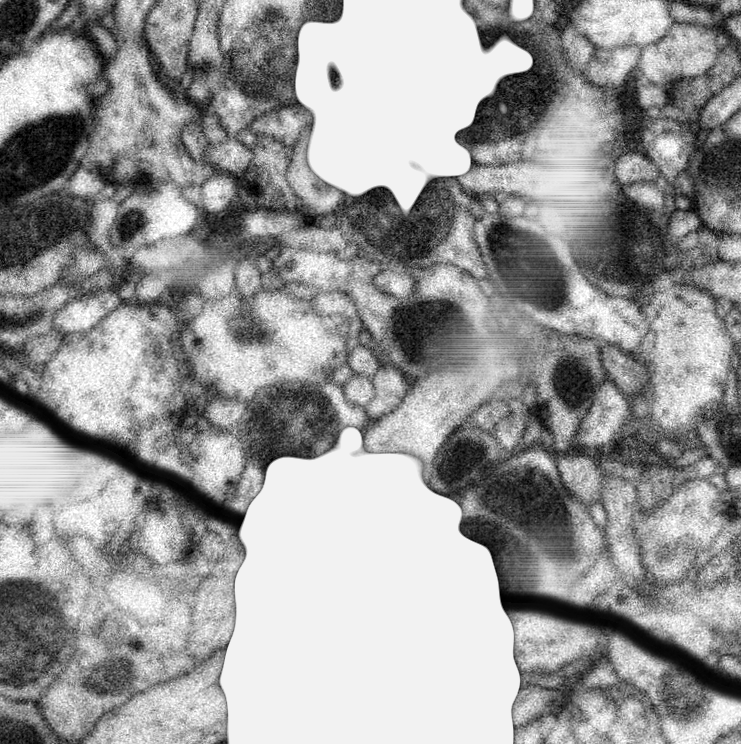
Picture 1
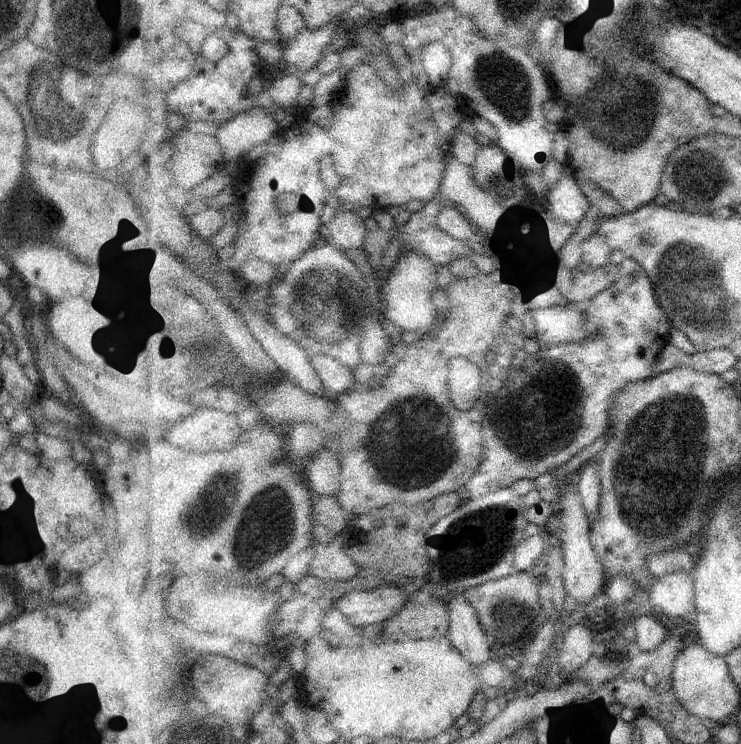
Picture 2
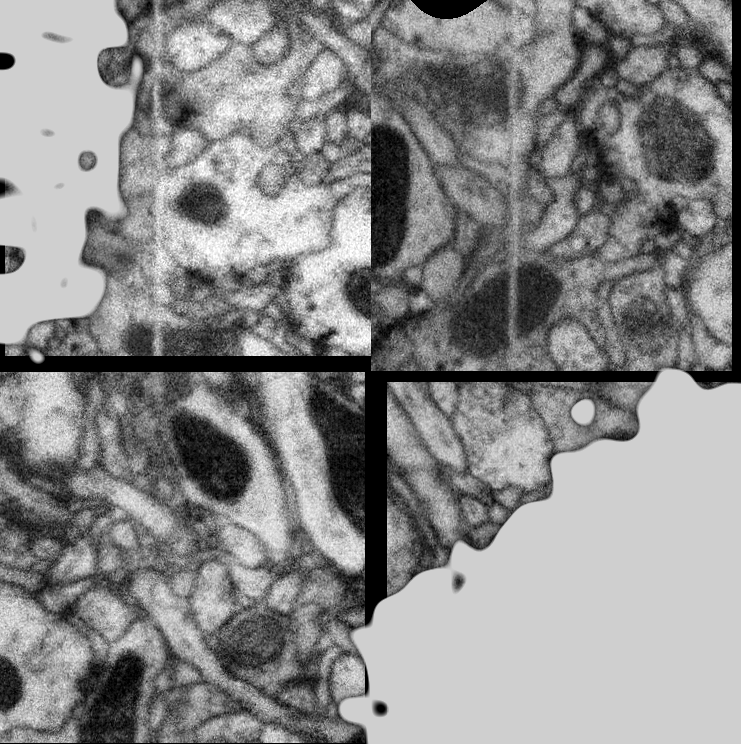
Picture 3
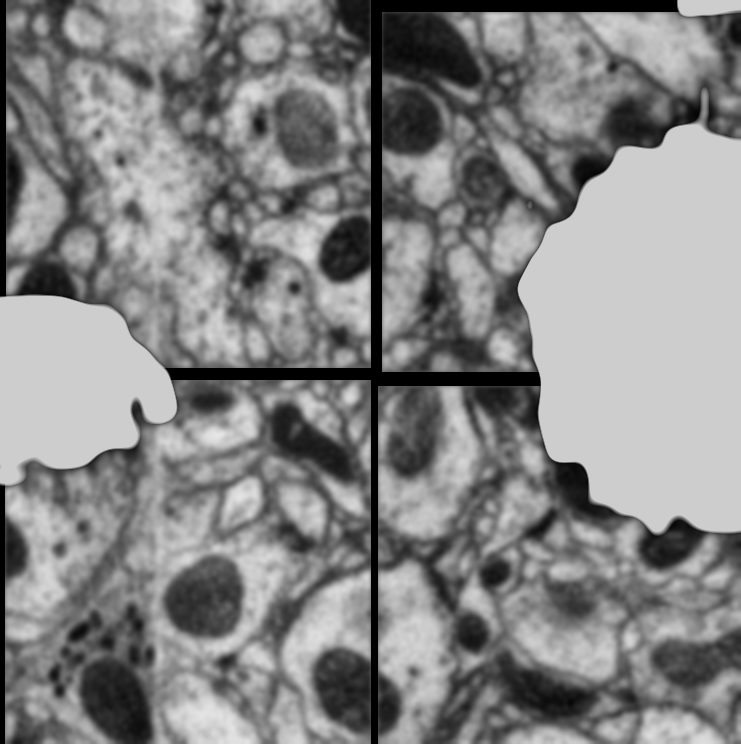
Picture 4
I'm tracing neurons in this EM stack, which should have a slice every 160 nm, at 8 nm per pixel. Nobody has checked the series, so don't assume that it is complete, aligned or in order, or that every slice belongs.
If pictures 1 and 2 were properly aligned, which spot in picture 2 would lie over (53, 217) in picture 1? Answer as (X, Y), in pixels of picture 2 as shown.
(540, 60)

